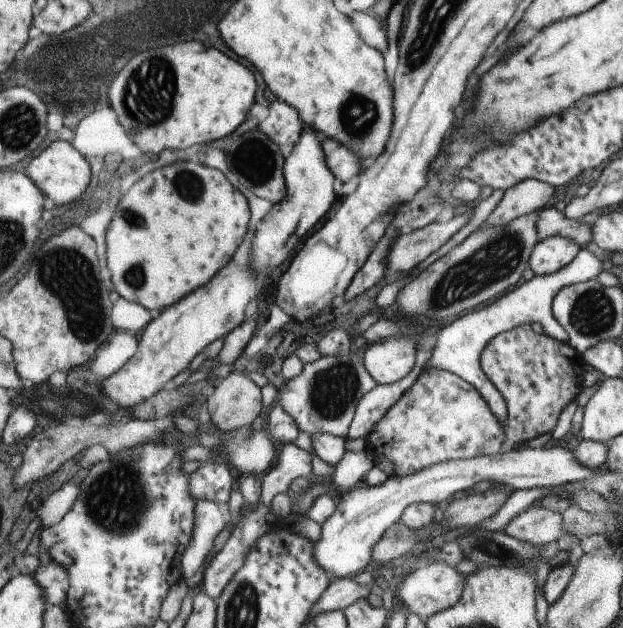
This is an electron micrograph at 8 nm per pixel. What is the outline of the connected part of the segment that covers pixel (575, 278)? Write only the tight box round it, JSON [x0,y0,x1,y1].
[424,248,604,427]

